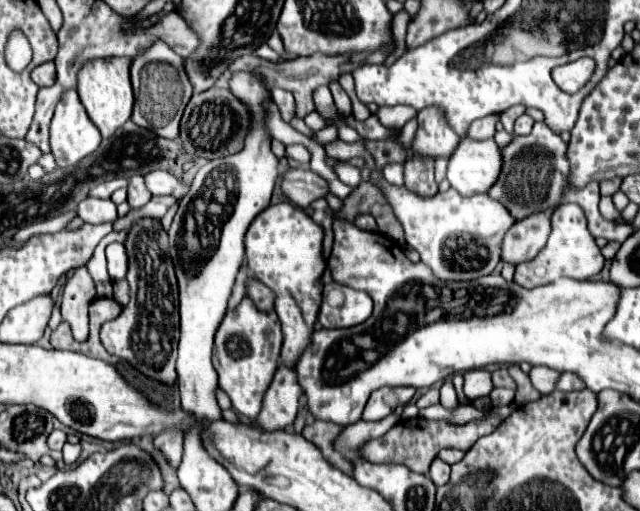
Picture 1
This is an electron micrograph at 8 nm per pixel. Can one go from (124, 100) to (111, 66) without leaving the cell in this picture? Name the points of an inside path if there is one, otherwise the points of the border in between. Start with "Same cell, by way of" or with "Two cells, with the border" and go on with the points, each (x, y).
Same cell, by way of (116, 83)

